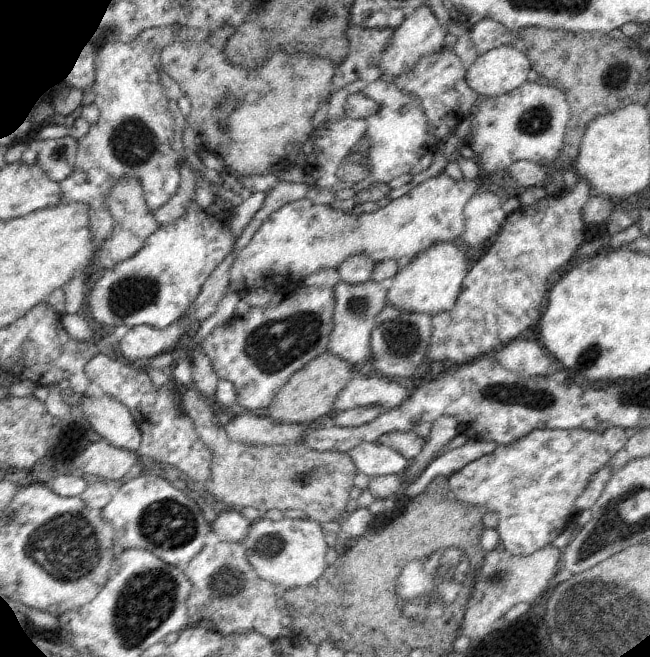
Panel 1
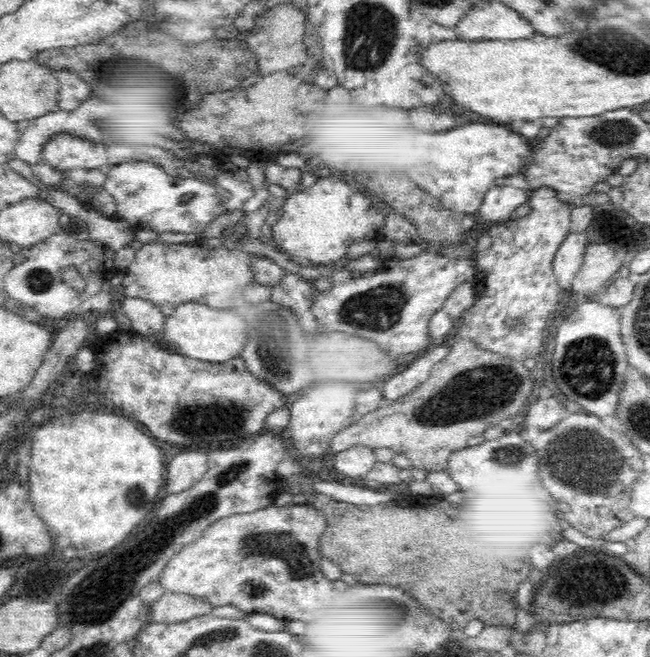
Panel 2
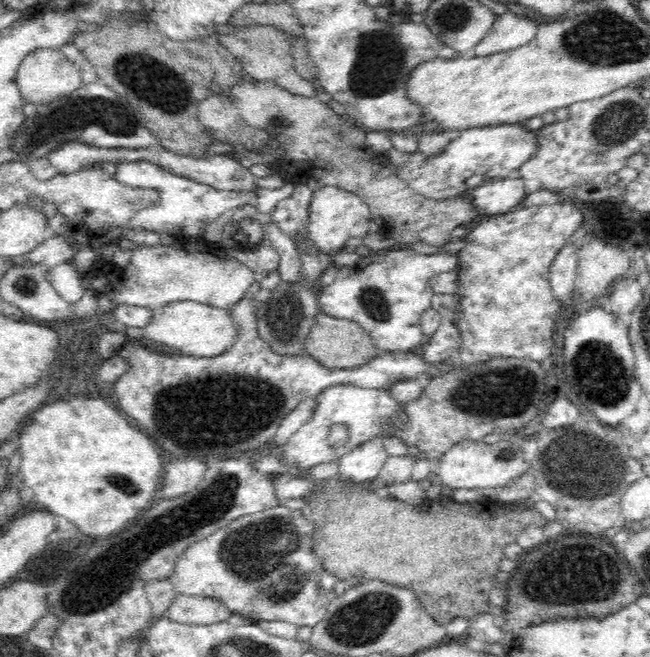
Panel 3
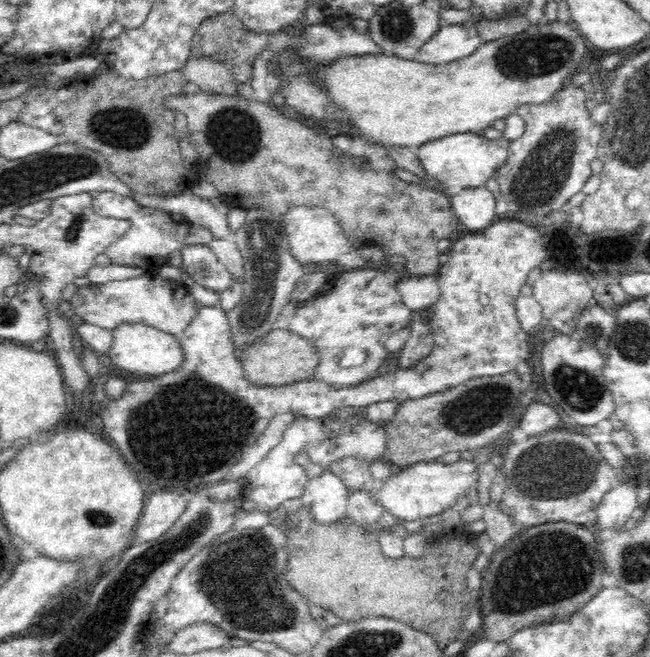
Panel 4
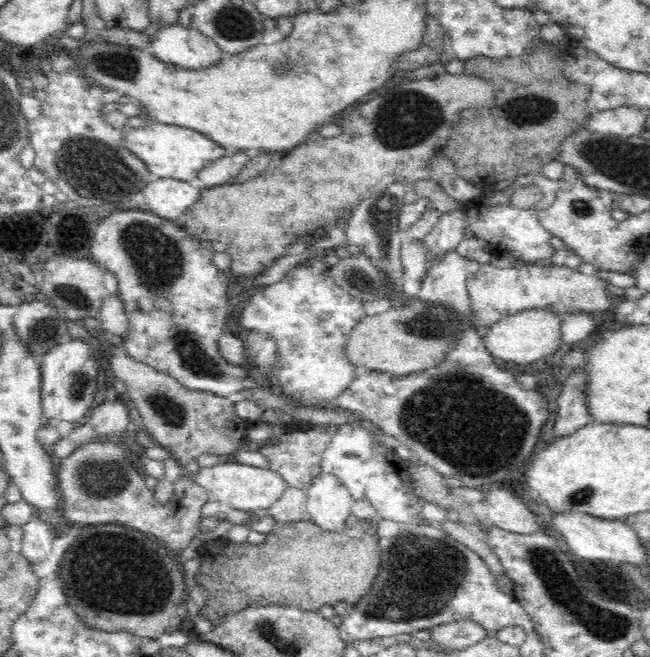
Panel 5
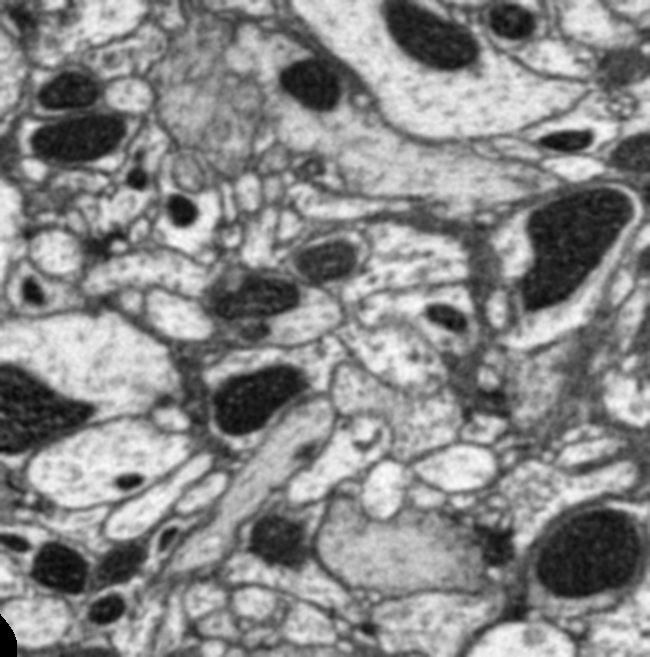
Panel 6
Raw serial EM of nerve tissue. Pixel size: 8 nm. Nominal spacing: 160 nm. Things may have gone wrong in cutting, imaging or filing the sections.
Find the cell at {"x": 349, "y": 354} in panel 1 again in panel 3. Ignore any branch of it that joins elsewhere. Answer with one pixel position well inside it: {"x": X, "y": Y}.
{"x": 290, "y": 264}

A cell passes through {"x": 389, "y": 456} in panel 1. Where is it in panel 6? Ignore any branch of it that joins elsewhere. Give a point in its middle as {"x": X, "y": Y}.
{"x": 383, "y": 495}

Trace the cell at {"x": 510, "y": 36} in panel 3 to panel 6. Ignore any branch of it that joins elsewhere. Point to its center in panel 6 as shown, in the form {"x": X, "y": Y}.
{"x": 559, "y": 60}

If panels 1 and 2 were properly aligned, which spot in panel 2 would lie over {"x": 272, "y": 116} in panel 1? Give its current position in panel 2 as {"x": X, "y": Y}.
{"x": 244, "y": 121}

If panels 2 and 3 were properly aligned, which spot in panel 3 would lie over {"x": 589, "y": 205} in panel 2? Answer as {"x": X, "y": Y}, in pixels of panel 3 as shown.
{"x": 587, "y": 196}

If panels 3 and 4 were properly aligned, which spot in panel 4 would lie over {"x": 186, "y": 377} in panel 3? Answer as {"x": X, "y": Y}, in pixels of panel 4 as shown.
{"x": 163, "y": 400}

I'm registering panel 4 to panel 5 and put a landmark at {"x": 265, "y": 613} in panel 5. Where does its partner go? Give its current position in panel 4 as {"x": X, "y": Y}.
{"x": 398, "y": 631}

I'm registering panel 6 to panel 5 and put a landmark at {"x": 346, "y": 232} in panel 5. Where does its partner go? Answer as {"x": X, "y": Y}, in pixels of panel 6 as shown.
{"x": 357, "y": 200}

